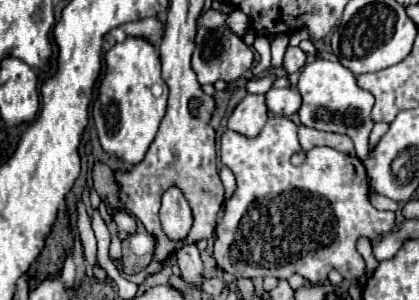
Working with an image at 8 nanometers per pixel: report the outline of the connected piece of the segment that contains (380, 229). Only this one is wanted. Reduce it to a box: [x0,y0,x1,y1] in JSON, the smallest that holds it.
[213,116,395,284]

